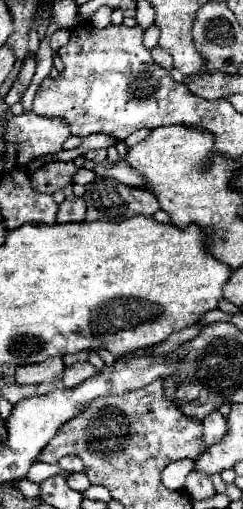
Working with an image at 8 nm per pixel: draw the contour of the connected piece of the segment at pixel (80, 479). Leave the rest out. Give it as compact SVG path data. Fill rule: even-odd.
M72 472L72 474L66 474L66 484L72 488L72 490L86 490L90 486L88 482L88 476L84 472Z

